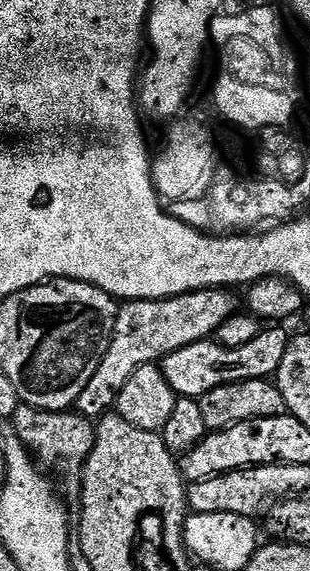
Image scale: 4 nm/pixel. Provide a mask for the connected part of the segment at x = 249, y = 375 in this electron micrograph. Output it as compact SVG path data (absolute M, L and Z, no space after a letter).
M284 327L261 328L250 343L243 347L227 349L211 340L199 341L190 347L180 349L172 356L163 358L162 365L166 379L177 397L194 397L199 399L206 395L206 391L214 391L214 387L222 387L226 383L235 381L249 381L250 379L268 379L278 371L278 363L286 353L289 330Z

